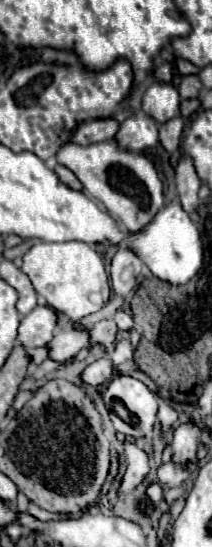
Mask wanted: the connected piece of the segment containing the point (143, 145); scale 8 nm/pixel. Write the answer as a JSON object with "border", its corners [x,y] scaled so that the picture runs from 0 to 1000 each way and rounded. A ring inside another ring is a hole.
{"border":[[[637,208],[571,223],[571,241],[552,241],[542,256],[571,263],[571,271],[684,278],[750,263],[750,234],[712,212]]]}

